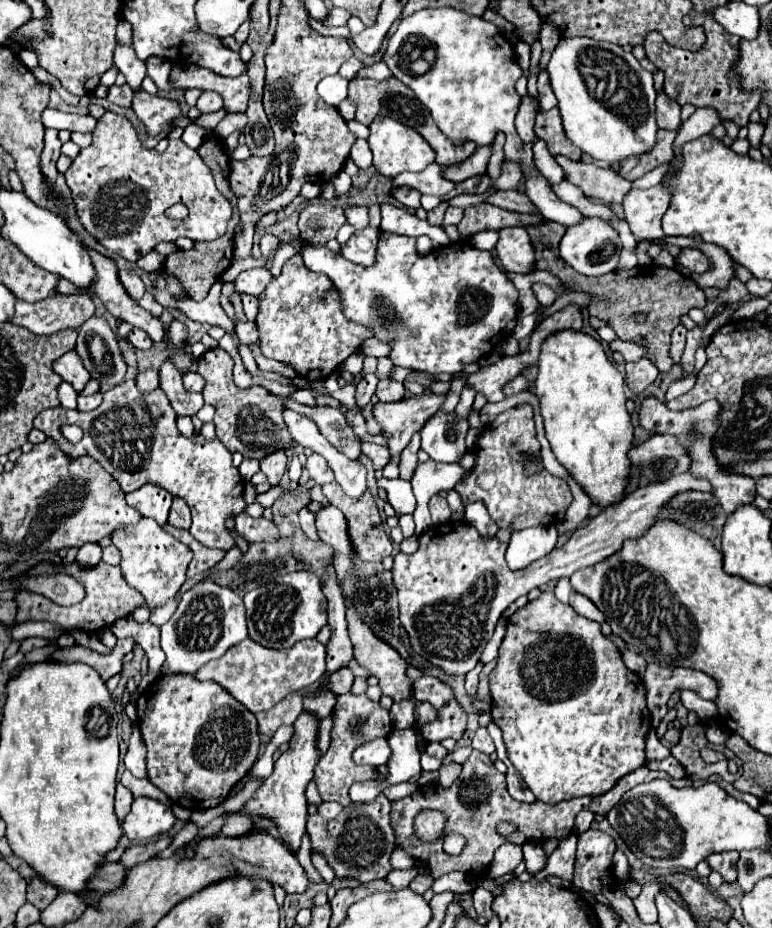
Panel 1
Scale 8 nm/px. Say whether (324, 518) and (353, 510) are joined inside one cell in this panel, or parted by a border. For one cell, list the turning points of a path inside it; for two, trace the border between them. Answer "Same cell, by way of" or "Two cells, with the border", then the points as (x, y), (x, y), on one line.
Two cells, with the border (330, 504), (332, 506), (337, 507), (339, 511), (343, 512), (344, 518), (346, 519), (347, 533), (349, 534), (351, 545), (354, 549), (356, 556)

